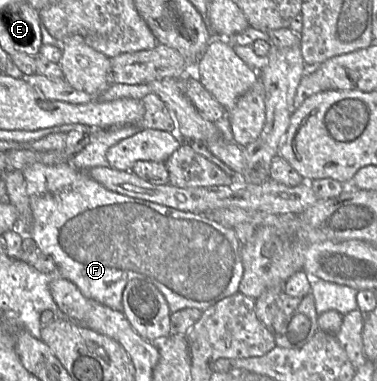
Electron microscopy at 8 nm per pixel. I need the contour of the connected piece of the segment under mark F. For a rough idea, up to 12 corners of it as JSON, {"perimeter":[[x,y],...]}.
{"perimeter":[[23,171],[31,238],[88,299],[153,283],[170,313],[239,290],[206,216]]}

